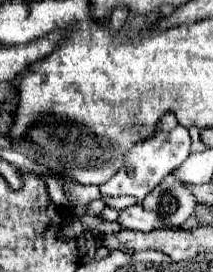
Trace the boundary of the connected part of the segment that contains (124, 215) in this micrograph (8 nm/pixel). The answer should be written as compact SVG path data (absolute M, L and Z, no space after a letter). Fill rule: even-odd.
M135 204L135 206L129 206L129 208L121 210L119 218L117 218L117 224L121 228L143 230L143 232L155 230L155 228L163 228L163 222L159 222L159 216L143 210L141 204Z

